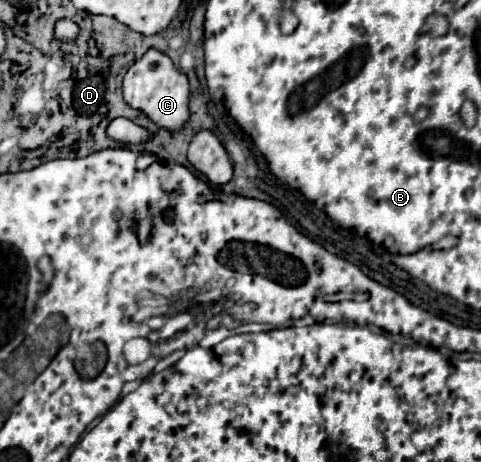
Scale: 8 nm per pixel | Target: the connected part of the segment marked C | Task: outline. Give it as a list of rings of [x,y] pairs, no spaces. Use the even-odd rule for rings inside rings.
[[[149,49],[139,61],[135,61],[123,77],[123,97],[133,107],[143,111],[159,129],[185,129],[189,123],[189,81],[181,73],[171,57],[157,49]]]

